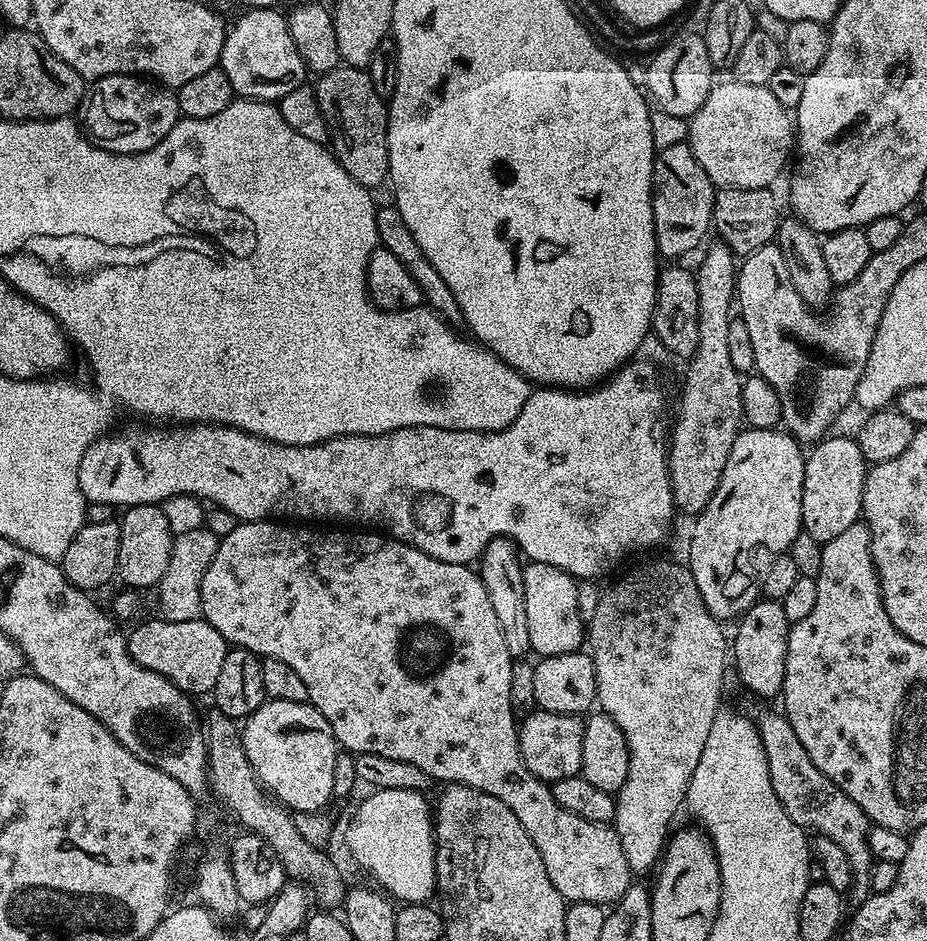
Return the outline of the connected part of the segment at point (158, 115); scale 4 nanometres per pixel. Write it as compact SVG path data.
M125 74L104 76L91 85L82 108L82 128L92 143L107 152L130 156L150 150L168 136L169 130L181 119L178 102L167 87L147 84L144 80L147 79L136 74Z

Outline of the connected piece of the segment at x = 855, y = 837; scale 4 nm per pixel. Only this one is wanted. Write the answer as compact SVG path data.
M776 711L770 713L769 716L759 717L758 727L770 770L770 782L774 786L774 794L778 794L778 802L782 802L782 810L786 810L788 817L795 820L796 825L800 828L805 830L813 828L811 830L813 833L830 838L830 842L836 843L842 849L842 854L846 854L846 858L850 858L853 879L850 900L852 896L853 905L858 906L870 895L868 874L874 863L874 857L868 845L870 831L868 816L860 809L858 802L854 802L846 794L842 794L842 790L838 790L838 786L834 786L834 782L830 782L830 778L826 778L826 774L822 774L822 770L818 770L818 766L814 766L814 762L810 762L810 754L806 754L806 750L802 750L802 742L798 742L798 734L794 734L794 726L790 726L790 722L783 714Z

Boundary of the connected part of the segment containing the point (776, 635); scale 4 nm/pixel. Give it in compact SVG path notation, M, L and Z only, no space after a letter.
M767 598L757 599L756 603L739 617L736 626L736 637L733 635L730 640L730 660L733 665L736 663L737 678L756 696L779 697L784 691L790 627L783 603Z

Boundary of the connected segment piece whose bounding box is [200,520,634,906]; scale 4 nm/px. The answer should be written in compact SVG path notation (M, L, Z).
M250 520L237 522L230 534L219 537L217 552L209 569L206 570L201 584L201 608L203 619L207 620L218 634L222 634L229 645L237 648L248 648L261 658L281 660L291 666L306 685L307 703L313 704L330 722L337 745L353 754L378 754L382 758L394 758L410 766L418 766L433 781L444 780L445 785L465 784L482 790L505 806L514 810L514 818L522 822L522 830L530 834L532 845L542 854L546 874L550 882L564 895L568 902L594 902L605 906L615 905L633 883L634 873L628 869L626 854L622 854L622 842L615 827L606 824L586 822L570 810L562 810L554 802L551 787L540 780L526 766L520 753L520 733L516 715L512 713L510 702L510 682L514 658L506 650L506 638L502 638L502 626L494 615L494 605L490 603L490 594L480 581L479 571L466 564L451 564L438 558L430 558L422 550L412 548L400 540L393 540L387 534L376 530L336 530L340 532L315 532L312 526L293 526L288 522L270 520Z

